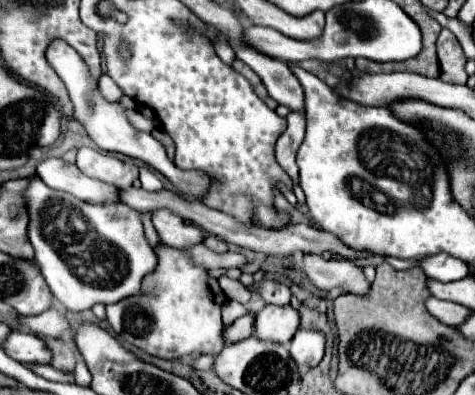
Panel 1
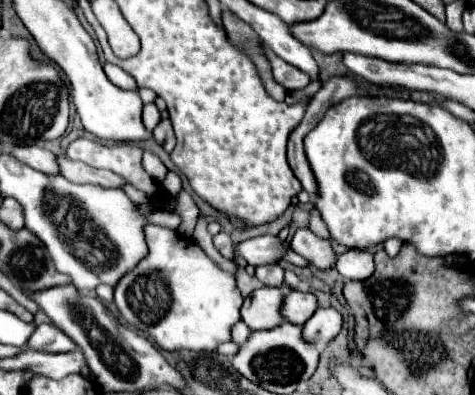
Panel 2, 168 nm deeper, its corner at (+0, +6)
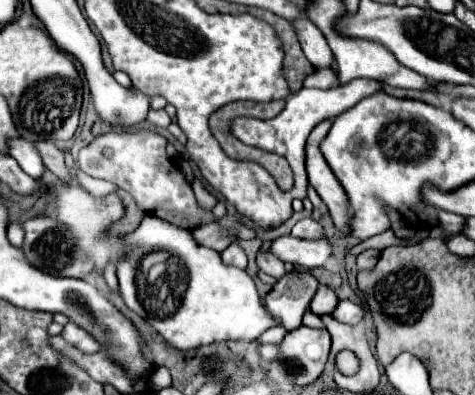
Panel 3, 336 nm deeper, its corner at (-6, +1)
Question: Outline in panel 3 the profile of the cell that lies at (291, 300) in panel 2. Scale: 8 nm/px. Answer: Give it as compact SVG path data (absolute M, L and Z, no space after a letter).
M319 286L315 298L311 300L309 310L315 314L331 314L337 304L339 304L339 298L337 298L335 290L329 286Z

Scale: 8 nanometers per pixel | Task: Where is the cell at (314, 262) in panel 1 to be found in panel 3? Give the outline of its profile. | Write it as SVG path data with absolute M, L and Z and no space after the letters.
M303 218L293 226L291 234L297 236L297 238L319 238L319 236L323 236L323 228L321 228L321 224L317 220Z

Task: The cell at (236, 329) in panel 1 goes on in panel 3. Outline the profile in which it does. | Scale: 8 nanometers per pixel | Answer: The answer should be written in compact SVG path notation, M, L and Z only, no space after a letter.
M287 272L267 294L267 310L281 318L281 326L295 330L301 326L301 316L309 308L311 298L319 288L317 278L311 272Z

